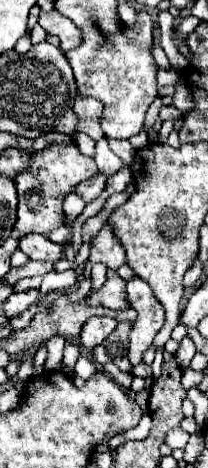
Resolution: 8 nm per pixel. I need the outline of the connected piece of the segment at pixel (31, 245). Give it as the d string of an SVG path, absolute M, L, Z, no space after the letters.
M27 234L19 240L19 248L31 258L31 260L51 260L57 262L65 256L65 246L51 242L47 236L41 234Z

